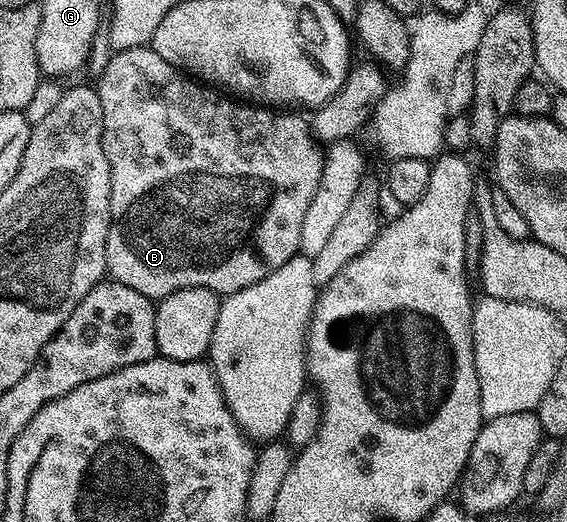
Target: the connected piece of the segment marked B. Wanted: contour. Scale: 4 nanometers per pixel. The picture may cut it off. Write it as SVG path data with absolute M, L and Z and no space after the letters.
M150 46L120 50L114 52L111 57L102 68L102 77L96 81L100 110L104 114L102 145L110 167L110 229L106 243L106 270L109 279L115 284L128 286L155 302L176 290L192 286L207 288L225 298L260 282L260 278L268 278L268 274L280 270L284 262L299 255L304 214L307 213L317 187L320 186L321 172L326 164L323 149L319 141L314 139L307 117L305 120L302 116L293 116L295 113L290 110L271 110L269 107L239 102L229 95L221 96L221 91L174 68L160 58Z

